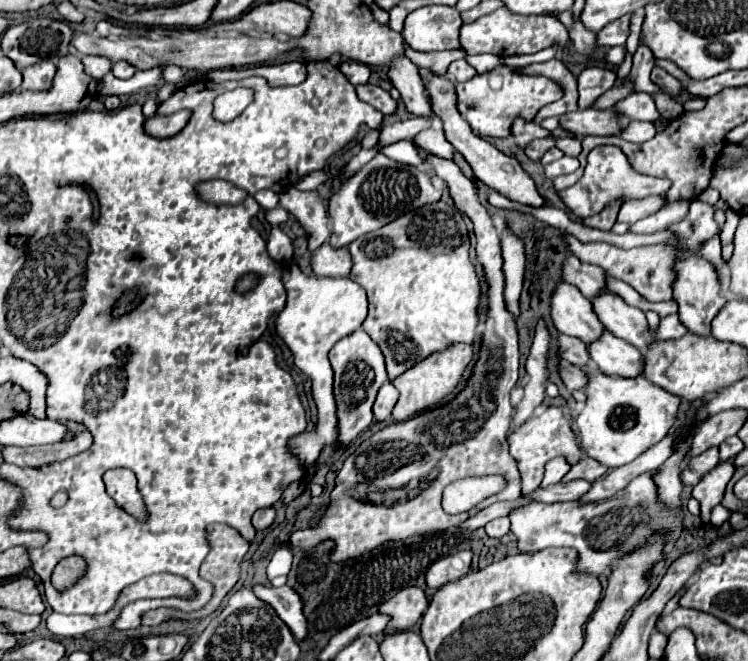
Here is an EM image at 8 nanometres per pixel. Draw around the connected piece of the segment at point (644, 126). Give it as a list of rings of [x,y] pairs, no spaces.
[[[630,122],[626,126],[626,130],[622,130],[620,134],[624,140],[628,142],[634,142],[634,144],[642,144],[642,142],[648,142],[652,140],[652,136],[656,136],[656,130],[654,130],[654,124],[652,122]]]

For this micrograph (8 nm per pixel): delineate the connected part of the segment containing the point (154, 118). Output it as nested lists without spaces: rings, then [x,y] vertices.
[[[148,100],[144,104],[144,132],[150,138],[158,138],[158,140],[180,134],[184,130],[184,126],[188,124],[192,112],[180,110],[176,114],[162,116],[162,114],[158,114],[158,106],[160,106],[160,100]]]

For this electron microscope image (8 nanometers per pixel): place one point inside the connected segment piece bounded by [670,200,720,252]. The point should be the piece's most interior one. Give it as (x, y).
(699, 225)

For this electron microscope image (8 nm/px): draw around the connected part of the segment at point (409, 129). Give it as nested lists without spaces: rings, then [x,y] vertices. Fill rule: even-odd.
[[[418,118],[418,120],[406,120],[406,122],[394,122],[390,126],[384,126],[380,130],[380,138],[378,144],[390,146],[392,142],[400,142],[400,140],[412,140],[420,130],[430,128],[430,120]]]

